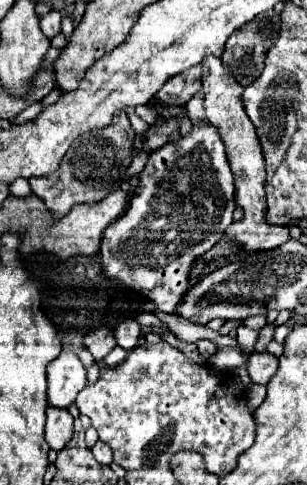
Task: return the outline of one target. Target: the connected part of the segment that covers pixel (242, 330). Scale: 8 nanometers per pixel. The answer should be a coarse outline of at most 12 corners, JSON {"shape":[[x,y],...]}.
{"shape":[[237,328],[237,342],[245,356],[253,354],[259,332]]}

